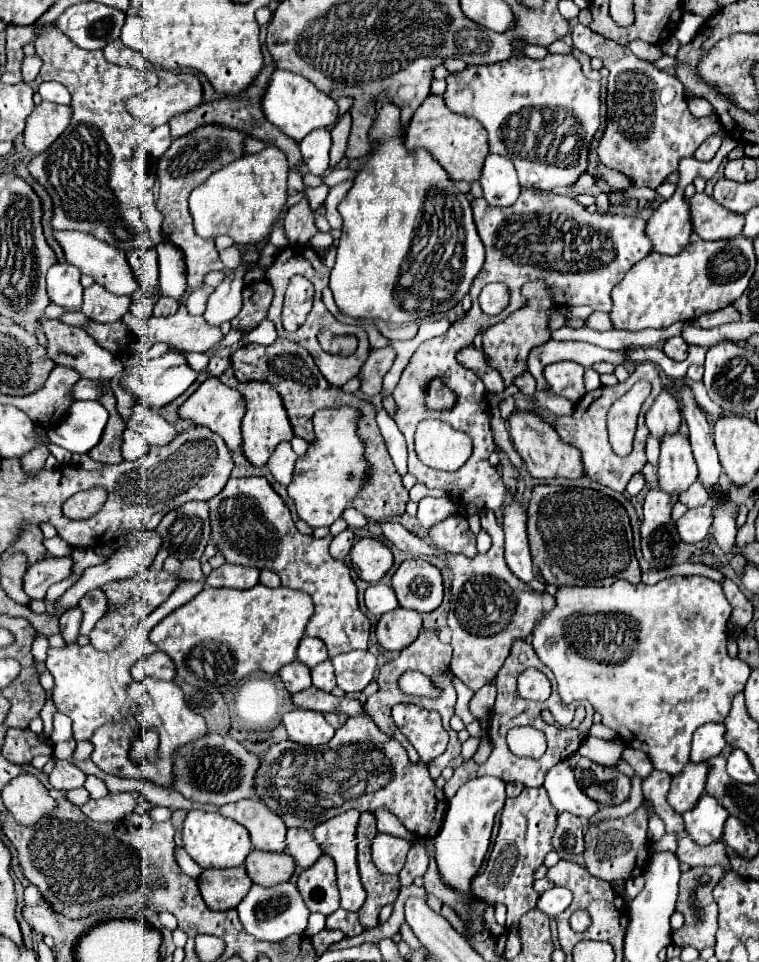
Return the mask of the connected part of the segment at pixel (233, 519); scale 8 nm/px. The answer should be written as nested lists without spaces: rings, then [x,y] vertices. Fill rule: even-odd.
[[[265,477],[229,479],[225,489],[209,499],[207,505],[211,513],[211,543],[227,563],[271,569],[281,577],[283,587],[311,595],[315,611],[305,631],[327,645],[329,659],[353,649],[365,651],[369,647],[371,621],[357,605],[357,587],[351,579],[349,567],[329,555],[329,543],[333,537],[327,535],[325,539],[315,539],[301,535],[293,523],[289,507]]]

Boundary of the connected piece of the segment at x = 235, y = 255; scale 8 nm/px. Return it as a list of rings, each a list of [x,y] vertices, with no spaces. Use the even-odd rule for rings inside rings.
[[[229,247],[229,249],[221,251],[219,255],[221,255],[221,261],[223,261],[227,273],[229,273],[229,271],[235,271],[235,269],[241,265],[241,251],[239,251],[239,249]]]

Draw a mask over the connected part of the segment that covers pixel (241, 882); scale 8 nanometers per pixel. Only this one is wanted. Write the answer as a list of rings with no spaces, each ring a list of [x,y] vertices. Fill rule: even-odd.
[[[245,867],[203,869],[197,883],[207,907],[213,911],[235,909],[237,901],[241,901],[253,885]]]

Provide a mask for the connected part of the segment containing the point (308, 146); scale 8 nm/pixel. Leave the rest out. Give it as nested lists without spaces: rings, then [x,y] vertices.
[[[313,129],[307,137],[299,143],[303,163],[307,165],[309,173],[323,175],[329,169],[329,151],[331,151],[331,133],[329,129]]]

